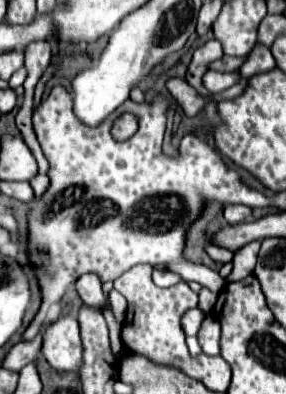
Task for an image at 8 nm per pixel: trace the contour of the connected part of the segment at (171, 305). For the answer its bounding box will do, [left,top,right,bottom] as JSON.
[113,264,199,372]

